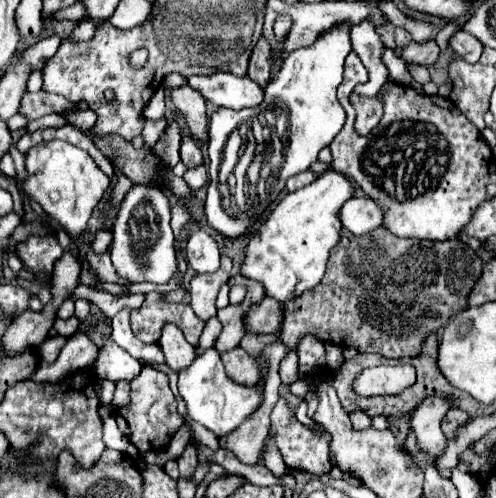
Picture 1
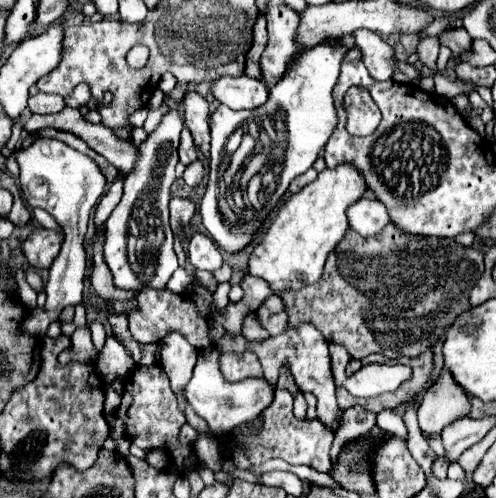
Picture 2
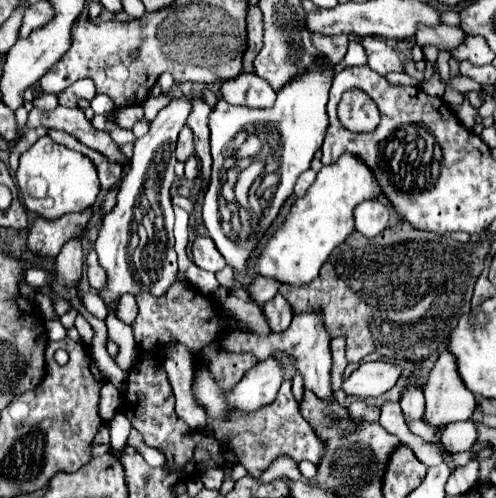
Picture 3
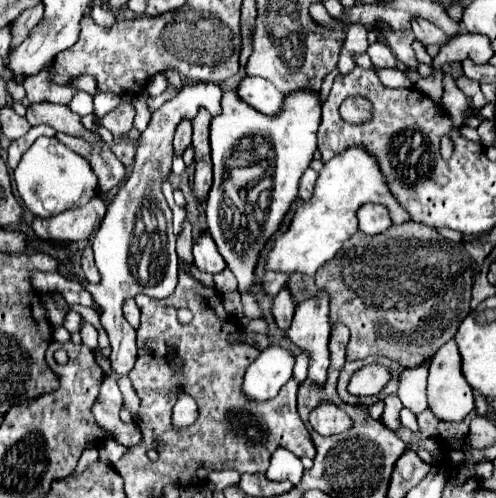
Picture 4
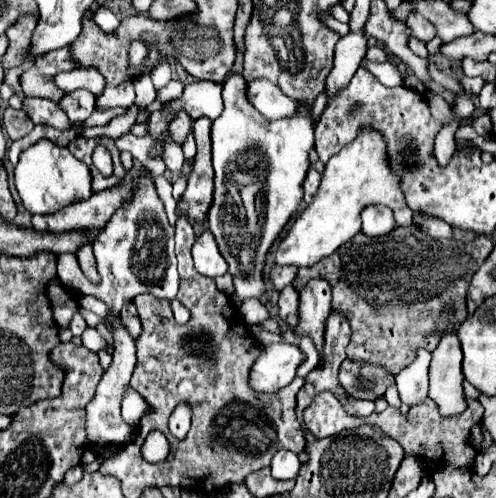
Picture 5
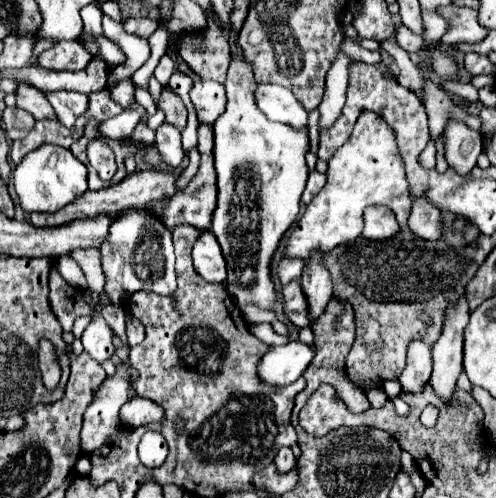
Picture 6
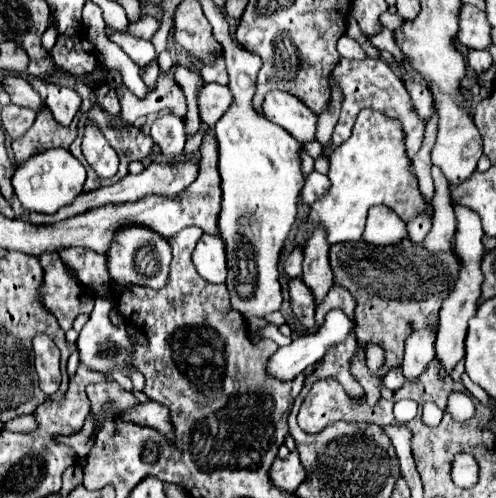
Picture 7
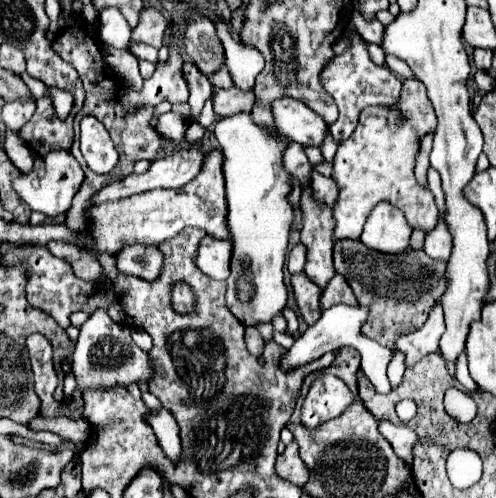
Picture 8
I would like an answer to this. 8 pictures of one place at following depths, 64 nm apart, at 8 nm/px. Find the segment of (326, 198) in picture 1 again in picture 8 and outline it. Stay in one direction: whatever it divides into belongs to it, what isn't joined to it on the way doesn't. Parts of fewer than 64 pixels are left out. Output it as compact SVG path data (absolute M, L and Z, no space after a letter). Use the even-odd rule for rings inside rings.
M408 78L402 82L402 88L404 92L400 108L364 108L352 136L340 142L336 150L332 162L332 180L338 184L340 192L332 206L332 218L336 222L334 240L358 240L368 212L378 202L390 202L392 206L400 208L412 228L430 232L438 222L438 208L432 192L428 188L422 188L414 178L420 140L428 130L434 130L436 126L434 108L420 80Z

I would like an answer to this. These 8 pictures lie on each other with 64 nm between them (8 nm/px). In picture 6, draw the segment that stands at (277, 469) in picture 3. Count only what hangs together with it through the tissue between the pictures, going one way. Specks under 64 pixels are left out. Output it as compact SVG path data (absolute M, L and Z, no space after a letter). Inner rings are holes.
M280 448L276 458L274 458L276 468L280 468L280 472L290 472L296 466L296 456L292 454L290 448Z

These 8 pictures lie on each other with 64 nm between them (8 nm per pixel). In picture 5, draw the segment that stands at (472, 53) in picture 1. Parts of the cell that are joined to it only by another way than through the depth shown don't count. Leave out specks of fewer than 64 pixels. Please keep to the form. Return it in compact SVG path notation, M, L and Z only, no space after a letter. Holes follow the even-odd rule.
M418 12L408 16L406 26L412 30L412 36L422 40L422 42L430 42L436 36L436 28L426 18L422 18Z

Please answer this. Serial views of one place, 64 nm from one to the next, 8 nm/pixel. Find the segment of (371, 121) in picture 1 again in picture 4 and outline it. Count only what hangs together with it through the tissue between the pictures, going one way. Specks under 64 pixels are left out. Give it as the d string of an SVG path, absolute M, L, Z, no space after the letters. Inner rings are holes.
M348 96L340 106L340 116L348 124L364 124L372 120L372 104L362 96Z

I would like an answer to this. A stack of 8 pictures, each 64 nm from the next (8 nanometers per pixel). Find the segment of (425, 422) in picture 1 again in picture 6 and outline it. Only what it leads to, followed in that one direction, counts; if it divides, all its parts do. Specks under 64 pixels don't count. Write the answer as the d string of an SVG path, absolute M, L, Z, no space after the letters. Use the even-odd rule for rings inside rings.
M460 298L452 308L448 308L448 318L442 336L432 346L432 378L430 386L436 396L450 404L456 380L462 372L462 344L464 344L464 328L468 324L468 304L466 298Z

